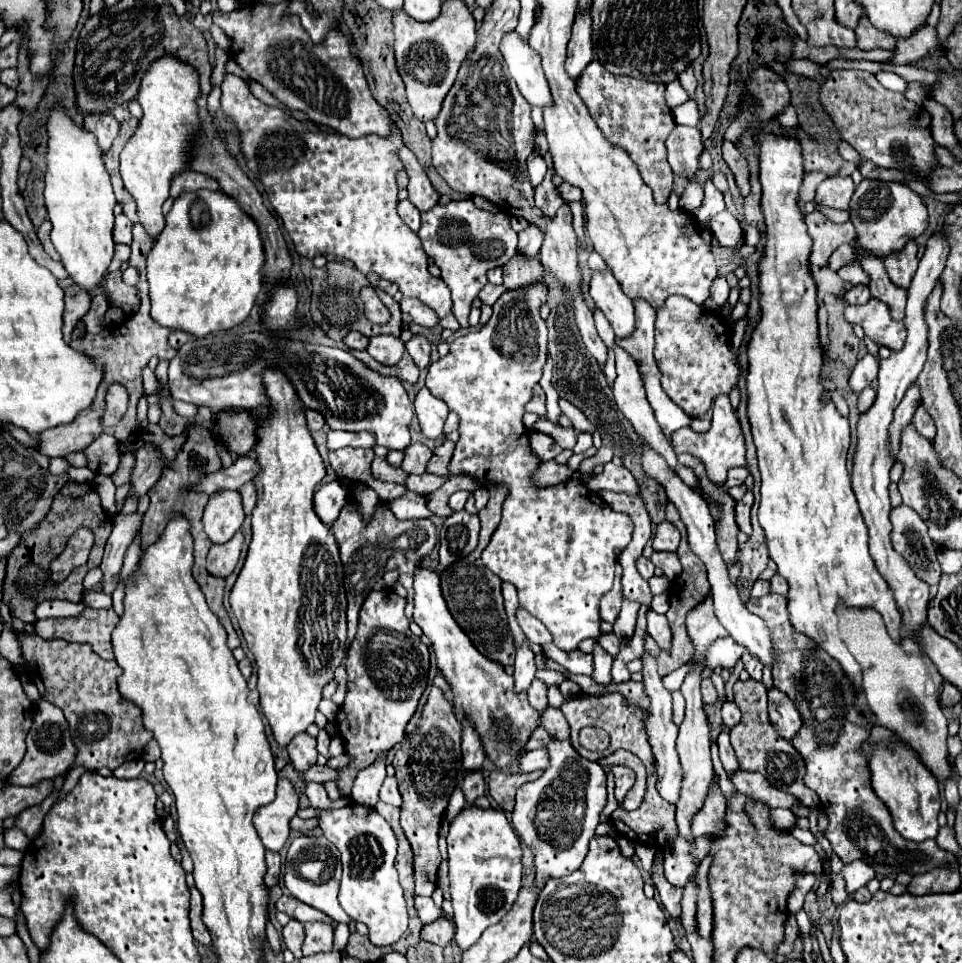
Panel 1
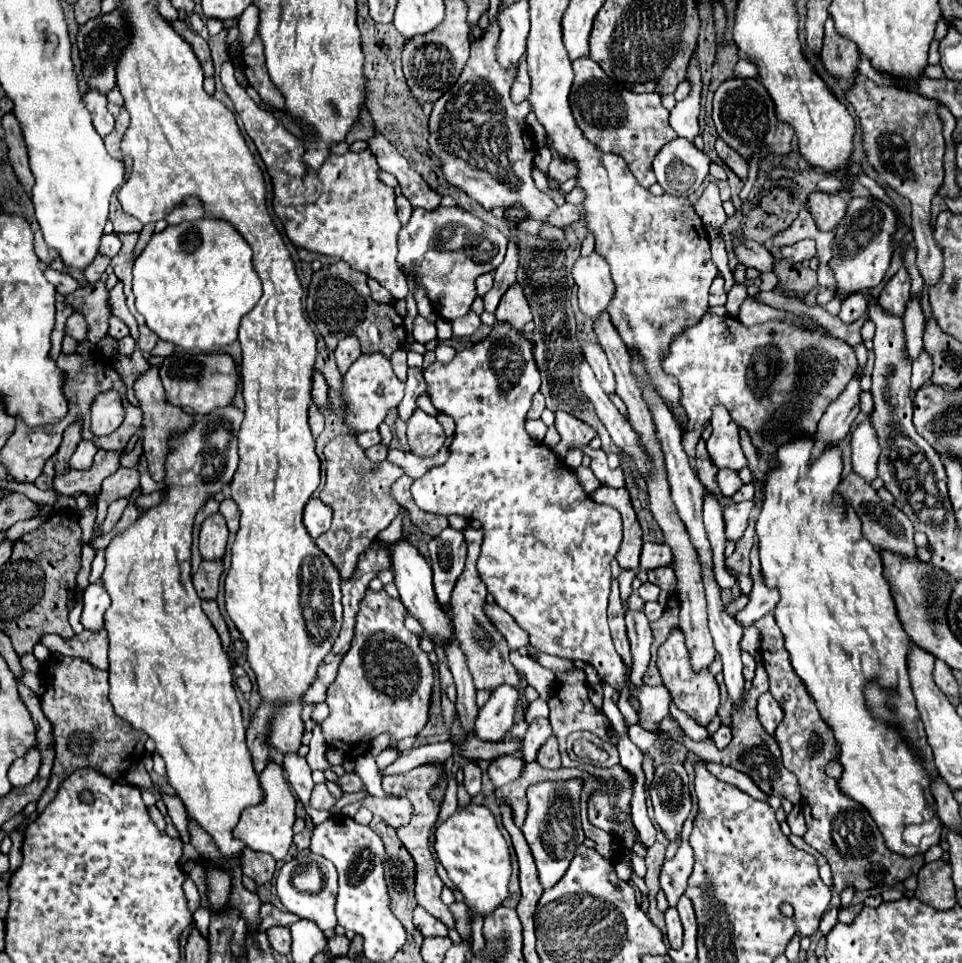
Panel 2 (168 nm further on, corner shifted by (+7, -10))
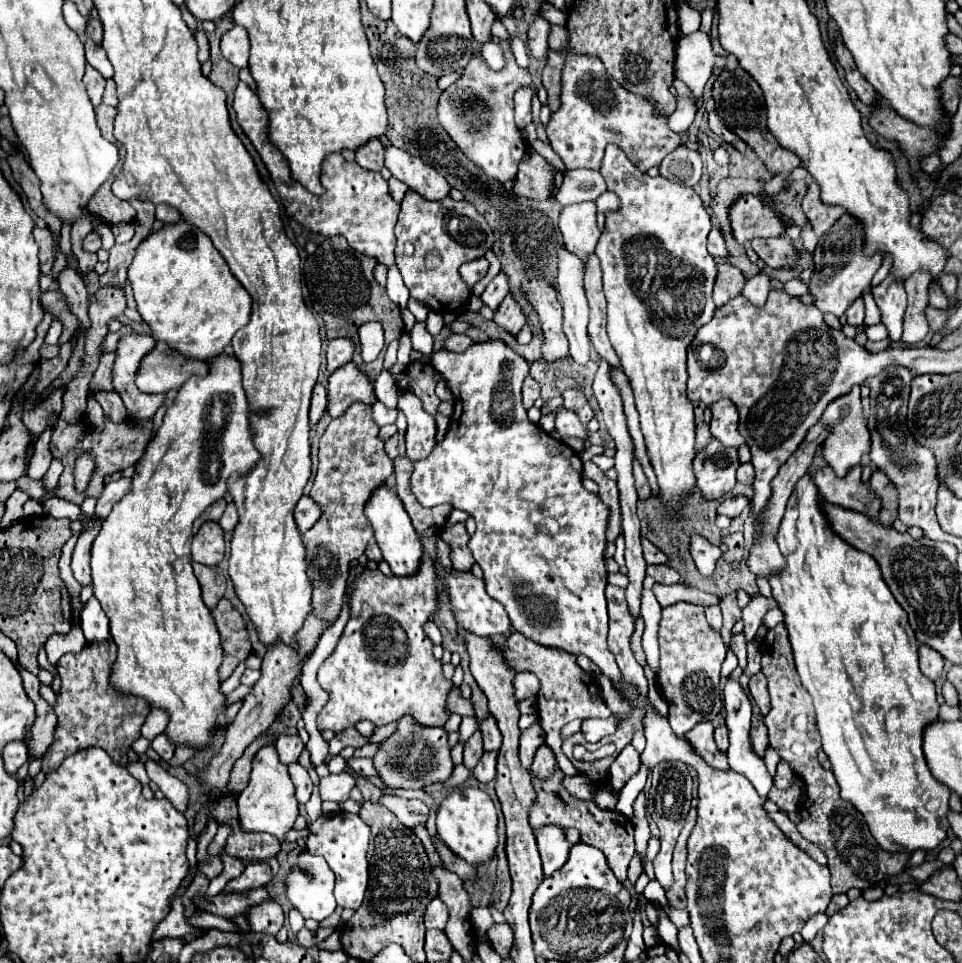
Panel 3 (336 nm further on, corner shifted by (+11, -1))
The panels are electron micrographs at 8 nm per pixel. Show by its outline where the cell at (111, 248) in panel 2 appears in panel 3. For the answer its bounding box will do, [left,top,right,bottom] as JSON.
[83,231,101,251]

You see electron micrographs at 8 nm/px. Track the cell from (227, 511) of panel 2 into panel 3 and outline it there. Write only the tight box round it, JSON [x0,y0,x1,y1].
[219,503,239,531]

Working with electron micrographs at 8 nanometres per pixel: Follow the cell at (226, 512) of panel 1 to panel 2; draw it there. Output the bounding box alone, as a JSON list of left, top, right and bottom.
[199,514,227,560]

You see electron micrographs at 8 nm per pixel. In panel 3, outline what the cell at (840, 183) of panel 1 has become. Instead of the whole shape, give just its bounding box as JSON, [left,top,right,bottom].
[803,183,843,235]

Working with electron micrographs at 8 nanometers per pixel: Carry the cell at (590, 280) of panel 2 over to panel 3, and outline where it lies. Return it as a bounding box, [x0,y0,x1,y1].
[559,201,601,263]

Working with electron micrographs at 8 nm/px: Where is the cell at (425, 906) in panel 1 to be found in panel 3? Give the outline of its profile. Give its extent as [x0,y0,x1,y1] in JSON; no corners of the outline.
[423,899,449,929]

